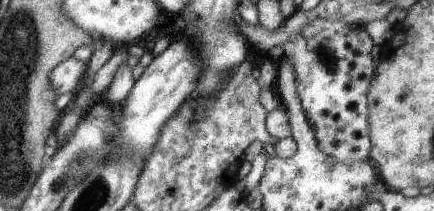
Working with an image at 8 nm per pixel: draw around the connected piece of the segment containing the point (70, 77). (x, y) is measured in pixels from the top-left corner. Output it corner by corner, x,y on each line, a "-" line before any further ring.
70,57
61,61
48,75
50,87
54,89
56,96
68,91
74,93
80,86
81,79
86,73
86,62
78,61

